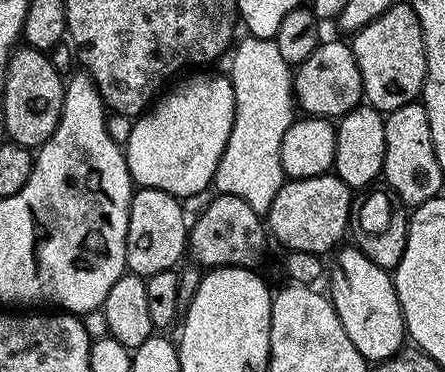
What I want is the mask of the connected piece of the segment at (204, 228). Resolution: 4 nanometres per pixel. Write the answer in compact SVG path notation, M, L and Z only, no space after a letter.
M228 193L216 194L215 199L190 224L188 230L188 258L196 266L208 268L254 268L267 240L262 216L249 203Z

